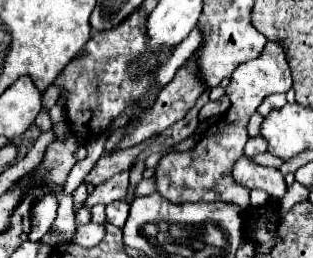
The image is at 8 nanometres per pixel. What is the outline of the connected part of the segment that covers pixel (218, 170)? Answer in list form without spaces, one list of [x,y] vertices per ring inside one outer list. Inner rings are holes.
[[[267,41],[259,57],[241,63],[231,75],[231,83],[225,89],[231,99],[229,111],[201,135],[197,147],[185,153],[167,153],[157,167],[157,191],[171,203],[197,203],[197,201],[229,201],[237,205],[249,205],[249,189],[239,187],[231,179],[233,163],[243,155],[243,147],[249,139],[247,121],[257,111],[259,103],[271,93],[287,93],[291,89],[291,71],[283,47]]]

